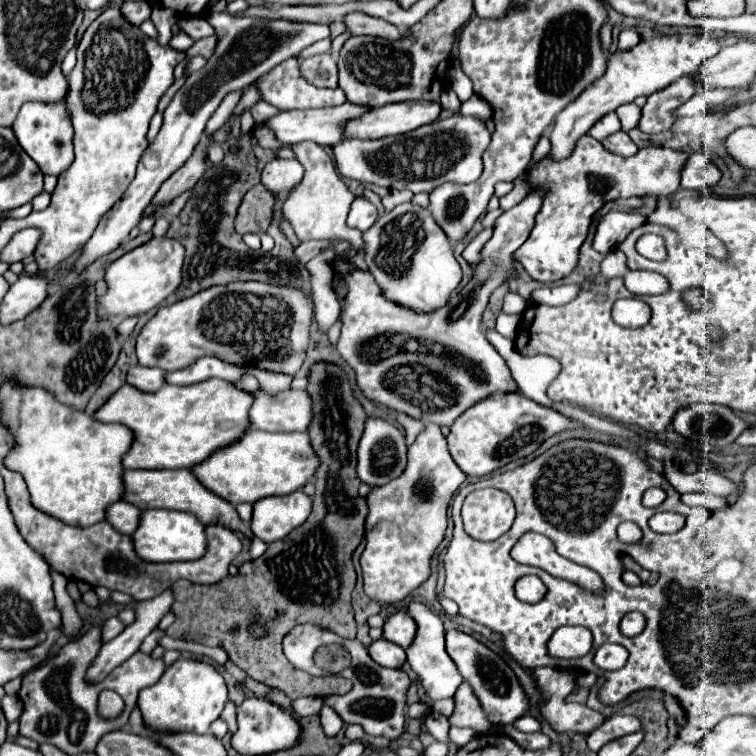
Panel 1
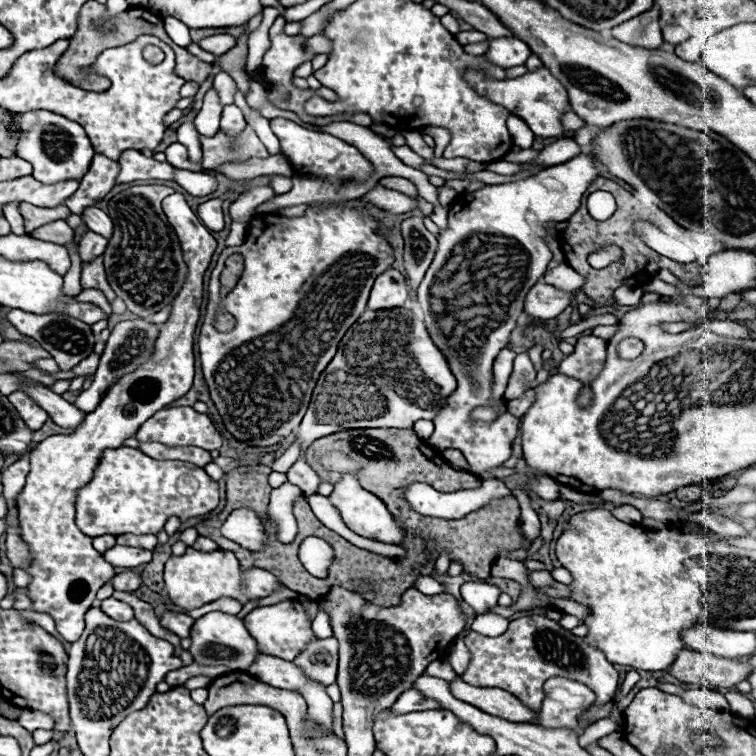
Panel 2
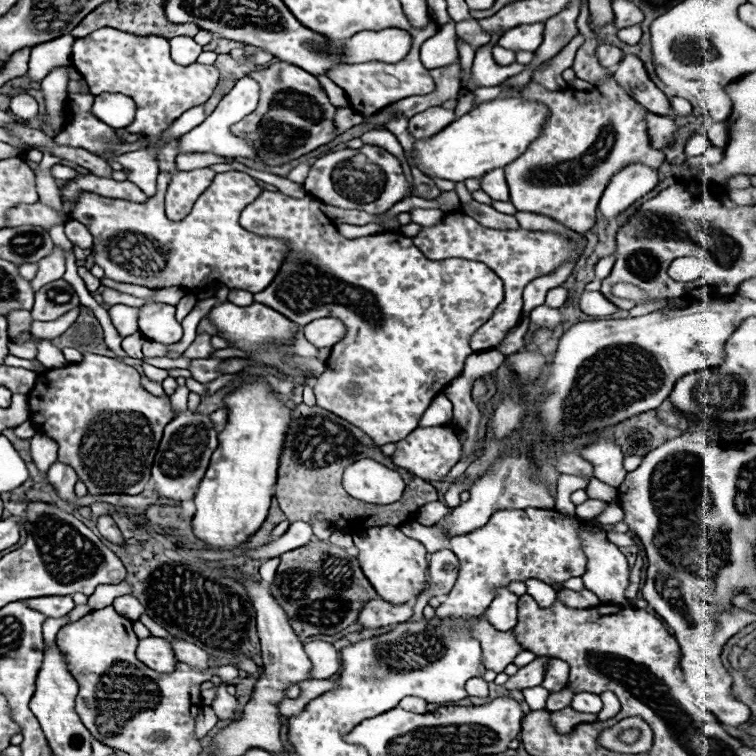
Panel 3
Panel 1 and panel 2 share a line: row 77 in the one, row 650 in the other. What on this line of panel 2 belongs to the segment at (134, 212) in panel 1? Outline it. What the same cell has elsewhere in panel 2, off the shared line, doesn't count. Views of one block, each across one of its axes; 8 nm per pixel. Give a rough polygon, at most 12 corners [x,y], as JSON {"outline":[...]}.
{"outline":[[238,616],[192,626],[194,662],[248,670],[258,642]]}

